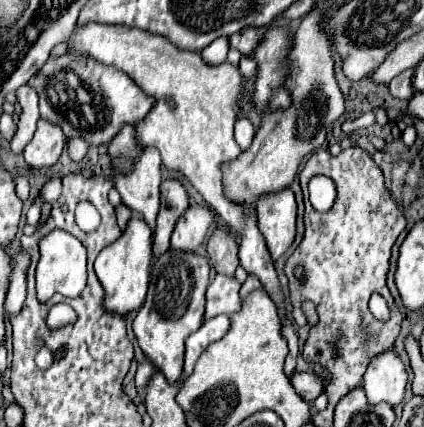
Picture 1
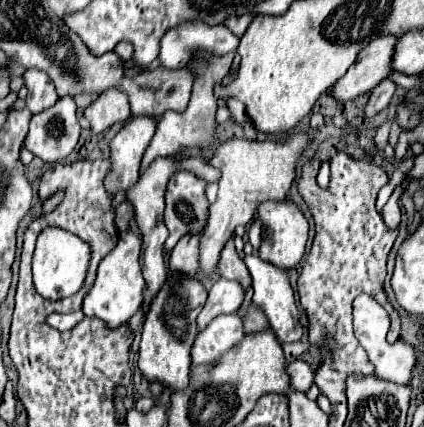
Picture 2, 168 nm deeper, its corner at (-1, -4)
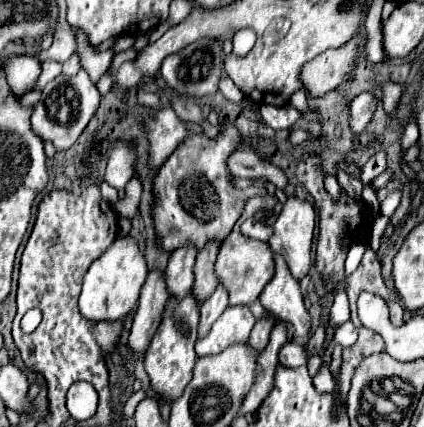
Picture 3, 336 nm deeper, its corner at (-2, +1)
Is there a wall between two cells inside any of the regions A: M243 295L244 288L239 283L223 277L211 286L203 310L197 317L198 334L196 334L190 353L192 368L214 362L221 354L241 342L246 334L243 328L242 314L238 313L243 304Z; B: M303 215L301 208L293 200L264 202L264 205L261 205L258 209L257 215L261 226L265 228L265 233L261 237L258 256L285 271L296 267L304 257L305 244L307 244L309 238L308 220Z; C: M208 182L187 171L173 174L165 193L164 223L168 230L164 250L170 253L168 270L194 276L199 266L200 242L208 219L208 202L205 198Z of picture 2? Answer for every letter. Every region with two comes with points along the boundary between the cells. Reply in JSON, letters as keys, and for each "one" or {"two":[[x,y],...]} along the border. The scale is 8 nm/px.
{"A":{"two":[[237,313],[217,315],[198,331]]},"B":"one","C":{"two":[[202,230],[182,236],[172,247],[170,253]]}}

